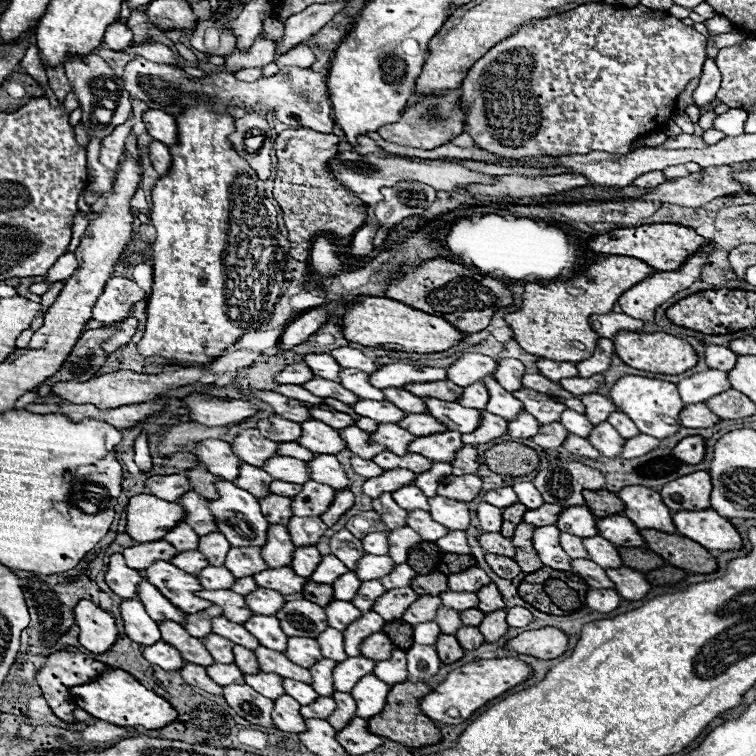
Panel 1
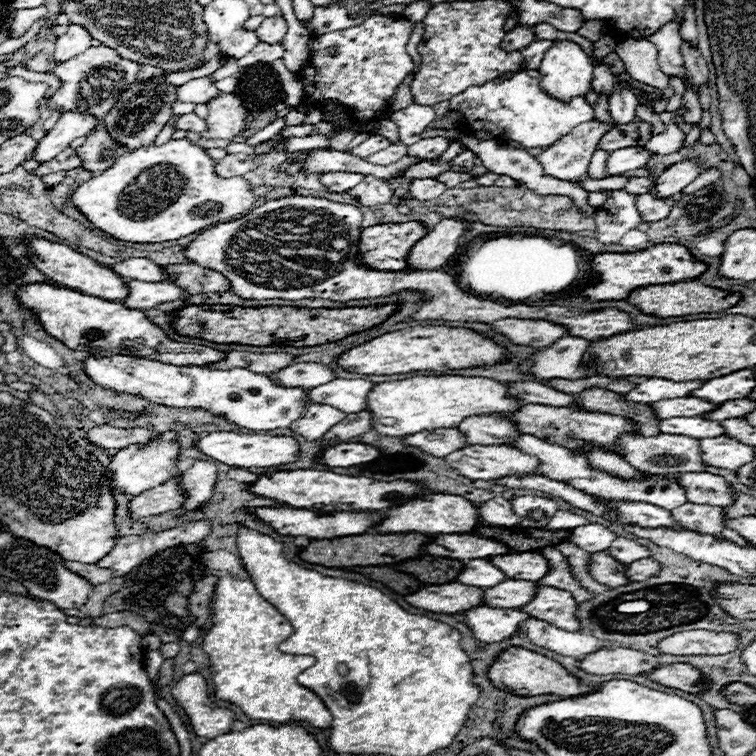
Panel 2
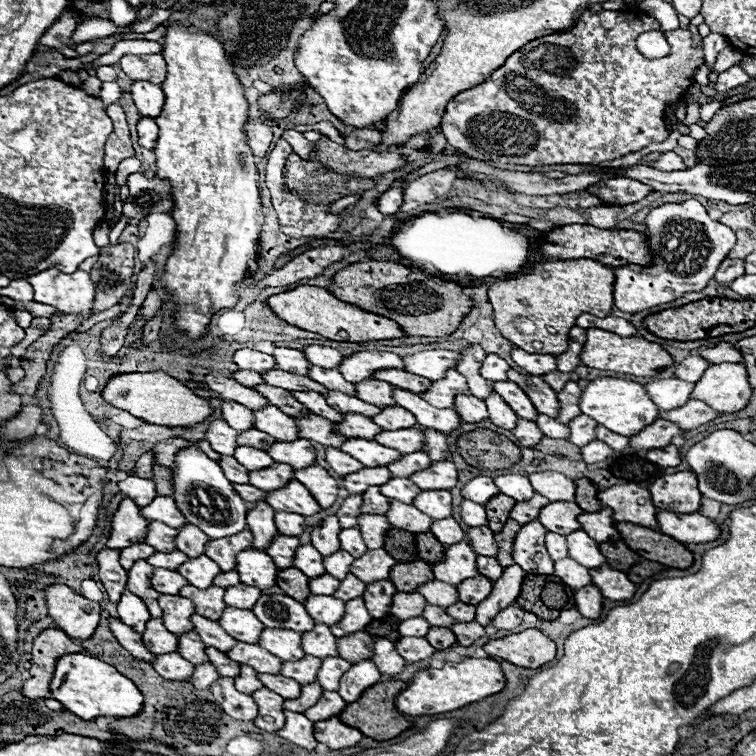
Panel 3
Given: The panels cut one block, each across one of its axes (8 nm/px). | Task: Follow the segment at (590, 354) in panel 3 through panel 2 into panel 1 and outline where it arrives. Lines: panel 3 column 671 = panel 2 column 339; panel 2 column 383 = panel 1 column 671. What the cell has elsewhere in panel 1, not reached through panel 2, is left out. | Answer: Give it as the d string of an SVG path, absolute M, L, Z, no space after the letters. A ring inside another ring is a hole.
M620 332L614 336L614 352L616 356L636 370L656 372L656 374L682 374L696 366L698 358L694 348L676 336L656 332L656 334L640 334L640 332Z

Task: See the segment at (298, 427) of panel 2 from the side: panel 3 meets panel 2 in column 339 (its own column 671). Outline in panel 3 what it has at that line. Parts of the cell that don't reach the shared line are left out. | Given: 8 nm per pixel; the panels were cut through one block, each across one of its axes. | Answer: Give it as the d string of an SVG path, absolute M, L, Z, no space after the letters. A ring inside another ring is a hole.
M688 400L684 406L676 408L676 410L666 410L660 412L660 418L674 422L680 430L688 432L698 428L700 424L706 424L710 420L714 420L718 416L716 410L712 410L710 406L706 406L704 402L696 402L696 400Z

